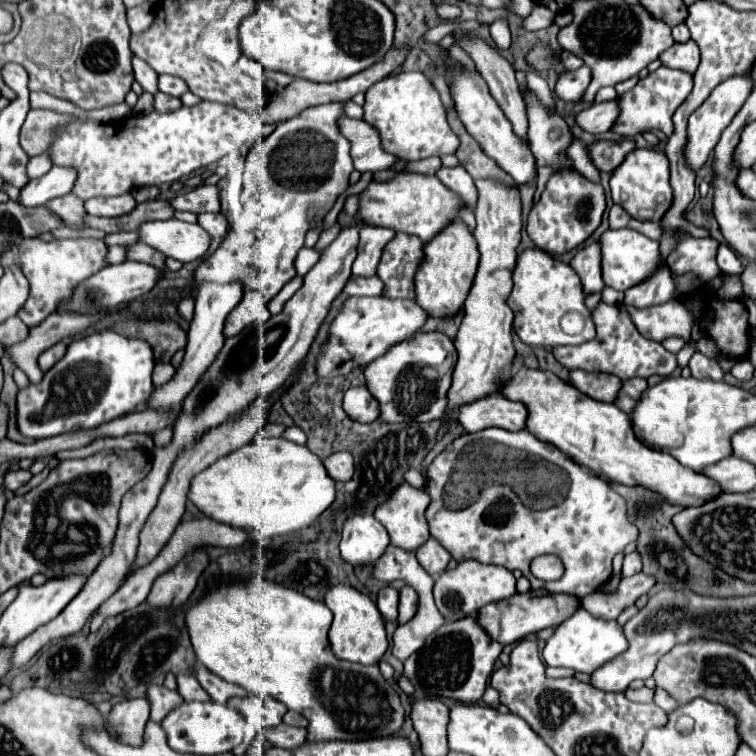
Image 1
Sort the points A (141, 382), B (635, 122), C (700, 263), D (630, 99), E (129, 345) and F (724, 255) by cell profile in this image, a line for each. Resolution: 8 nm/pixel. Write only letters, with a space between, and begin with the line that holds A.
A E
B D
C
F

